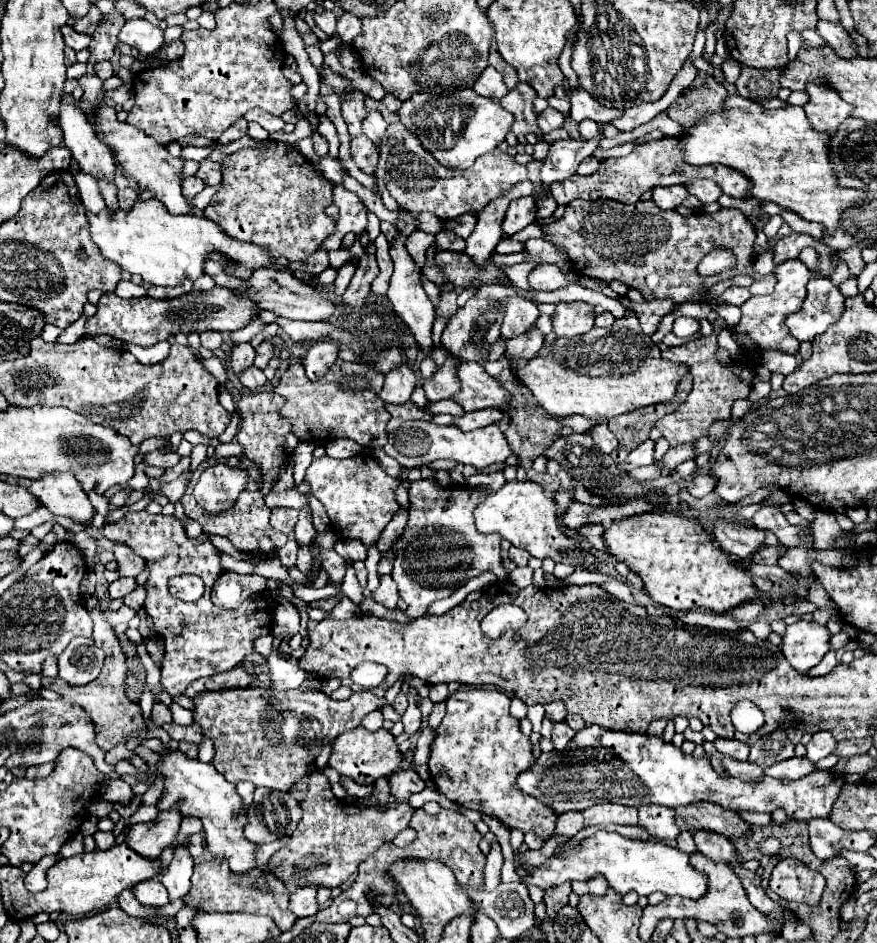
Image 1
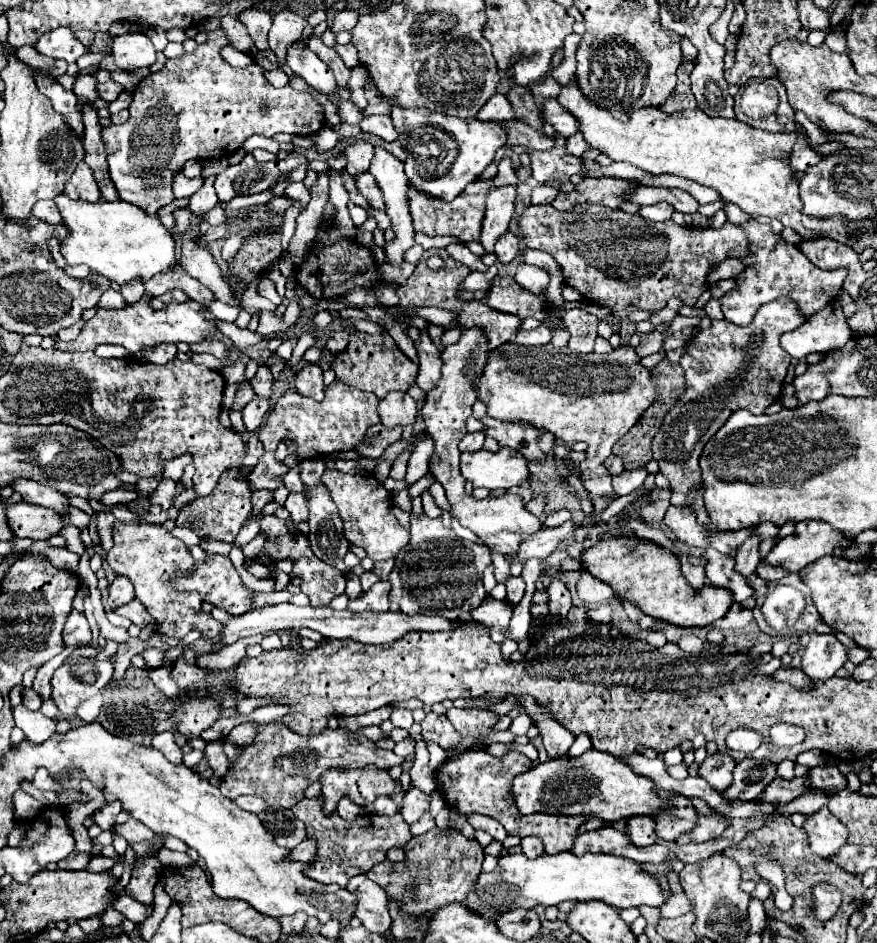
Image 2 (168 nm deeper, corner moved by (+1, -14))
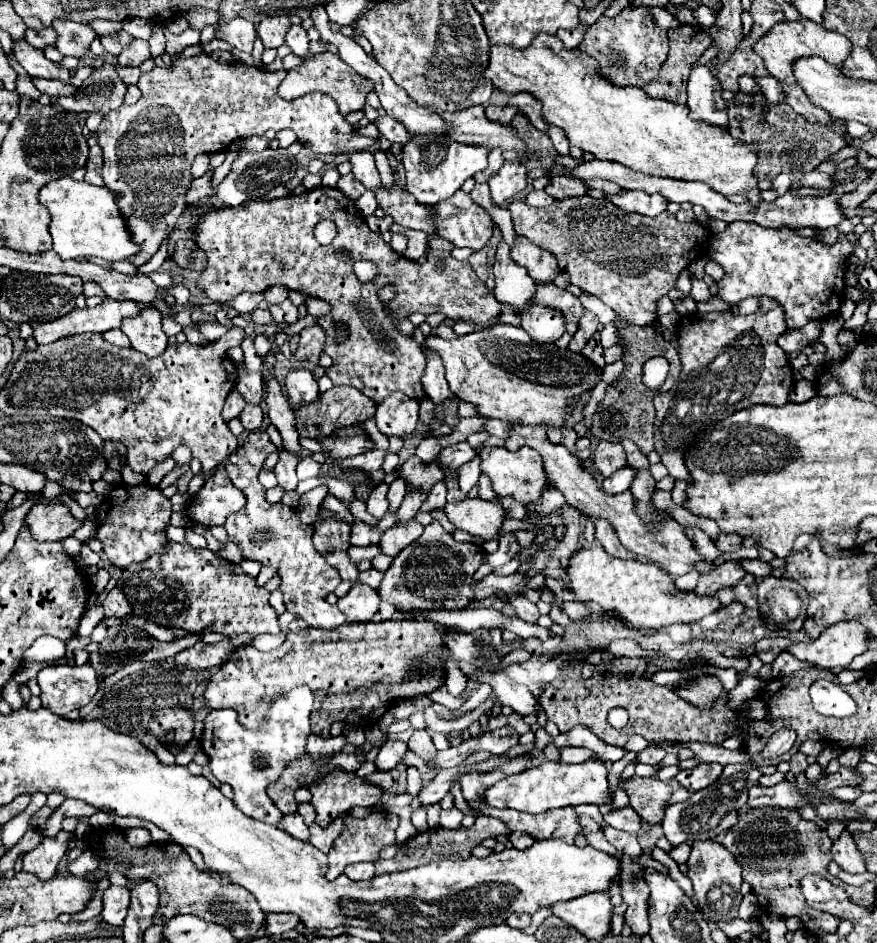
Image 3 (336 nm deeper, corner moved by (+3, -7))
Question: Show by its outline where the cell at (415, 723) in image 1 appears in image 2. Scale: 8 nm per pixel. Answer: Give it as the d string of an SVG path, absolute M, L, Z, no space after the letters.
M406 738L406 740L402 740L402 742L398 742L396 746L394 746L394 754L398 754L398 756L412 756L414 754L414 740L412 738Z

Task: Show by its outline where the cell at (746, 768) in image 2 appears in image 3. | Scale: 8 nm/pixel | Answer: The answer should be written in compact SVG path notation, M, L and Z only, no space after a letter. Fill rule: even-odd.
M734 763L726 765L718 781L706 789L700 789L690 795L684 803L674 803L666 807L666 815L662 821L662 829L666 839L676 847L684 841L696 841L696 839L714 839L718 833L730 829L738 821L738 807L746 805L748 789L752 785L758 785L760 771L754 765ZM728 781L728 783L726 783Z

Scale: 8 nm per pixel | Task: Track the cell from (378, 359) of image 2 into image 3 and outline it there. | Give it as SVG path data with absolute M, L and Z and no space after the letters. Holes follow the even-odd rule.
M318 187L304 195L288 195L272 201L250 201L246 209L228 207L208 213L198 223L196 243L208 257L198 287L216 303L228 303L244 291L266 291L276 283L308 297L328 301L332 311L318 319L318 325L322 325L328 335L324 353L334 361L334 365L326 369L326 375L334 385L356 387L376 403L394 391L402 391L412 399L422 399L424 391L420 377L426 367L426 357L413 337L398 333L392 319L386 317L384 305L378 299L380 289L388 285L396 289L396 297L390 301L388 309L400 319L416 311L424 315L444 313L454 323L470 321L484 329L496 325L500 317L500 303L488 287L482 285L468 261L458 261L448 253L446 267L436 269L434 263L438 255L434 249L426 253L426 263L394 253L384 245L380 235L368 229L354 201L330 187ZM320 219L332 219L338 227L338 235L330 245L320 245L314 239L314 227ZM340 247L348 249L352 257L348 263L342 263L336 257ZM356 259L376 263L376 279L362 283L352 267ZM280 261L284 267L282 271ZM340 327L348 331L348 339L342 343L336 341L336 331Z

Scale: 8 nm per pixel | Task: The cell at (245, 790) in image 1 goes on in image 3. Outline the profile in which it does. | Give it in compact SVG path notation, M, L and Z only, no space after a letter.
M302 689L282 695L266 715L266 725L258 731L246 731L238 723L238 713L234 709L214 709L206 717L202 749L210 757L212 775L234 789L232 801L244 815L270 825L276 825L282 817L282 813L266 795L266 787L280 777L280 767L276 767L276 763L282 763L284 769L292 759L304 755L306 737L310 735L312 701L314 697Z

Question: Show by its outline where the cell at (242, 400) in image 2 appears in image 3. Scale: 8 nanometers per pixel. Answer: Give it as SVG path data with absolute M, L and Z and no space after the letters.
M232 389L232 393L226 397L226 403L224 403L224 409L222 409L222 417L226 421L238 417L240 411L244 409L244 405L246 405L244 397L240 397L240 393L236 393L236 389Z

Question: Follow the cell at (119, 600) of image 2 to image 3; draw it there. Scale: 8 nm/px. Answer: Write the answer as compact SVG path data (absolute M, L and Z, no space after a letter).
M118 585L112 591L108 591L102 607L104 607L106 617L128 617L132 611L132 607L128 605L128 599L124 597L122 587L118 587Z

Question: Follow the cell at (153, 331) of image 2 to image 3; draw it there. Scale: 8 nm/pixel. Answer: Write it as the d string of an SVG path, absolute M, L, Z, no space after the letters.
M106 299L92 309L74 309L72 313L50 323L34 323L34 339L44 345L78 333L104 333L120 327L124 319L140 315L140 311L142 303L138 301Z

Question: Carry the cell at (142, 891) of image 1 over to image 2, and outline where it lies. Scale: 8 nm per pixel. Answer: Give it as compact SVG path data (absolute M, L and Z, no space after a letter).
M120 894L114 902L112 902L112 906L118 910L118 912L122 912L128 920L132 920L132 922L144 922L150 914L152 914L152 908L142 908L142 904L138 904L132 896L126 896L126 894Z

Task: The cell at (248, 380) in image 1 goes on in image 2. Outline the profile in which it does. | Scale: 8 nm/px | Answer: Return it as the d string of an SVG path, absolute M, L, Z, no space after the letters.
M254 398L252 402L248 402L244 406L242 414L244 414L244 424L246 424L248 432L256 432L262 426L268 408L270 408L270 404L266 398Z

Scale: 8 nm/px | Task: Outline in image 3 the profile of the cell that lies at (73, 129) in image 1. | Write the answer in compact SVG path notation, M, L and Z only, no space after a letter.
M16 41L14 43L14 55L18 63L28 71L32 77L42 77L42 79L56 79L56 81L70 81L70 71L66 67L60 67L58 63L52 63L44 57L44 53L26 41Z

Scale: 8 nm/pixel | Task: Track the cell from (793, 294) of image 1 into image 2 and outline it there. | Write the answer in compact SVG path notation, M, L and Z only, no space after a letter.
M786 296L762 304L748 326L736 326L728 320L712 320L710 328L692 334L686 344L686 354L680 364L686 374L686 390L678 398L676 406L664 416L658 434L652 440L654 460L660 464L660 472L668 478L672 488L670 502L674 506L686 506L694 512L694 498L700 490L700 466L698 458L704 444L722 428L722 424L736 410L750 410L764 414L768 406L782 394L784 378L790 366L790 356L780 348L780 336L802 324L802 316Z

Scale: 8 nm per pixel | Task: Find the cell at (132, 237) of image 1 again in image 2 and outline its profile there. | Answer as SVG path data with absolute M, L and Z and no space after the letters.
M64 194L54 202L60 210L62 224L68 228L68 236L62 240L62 256L68 266L86 264L90 270L118 284L126 284L136 276L148 282L152 276L174 266L172 232L156 218L146 216L138 206L124 200L108 202L106 198L96 202L84 198L70 200Z

